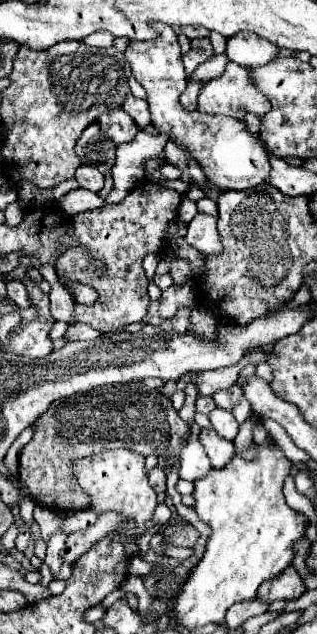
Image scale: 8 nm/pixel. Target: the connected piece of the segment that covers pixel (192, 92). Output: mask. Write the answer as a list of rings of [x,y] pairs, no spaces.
[[[190,82],[190,84],[186,86],[186,90],[182,92],[180,102],[184,104],[186,110],[196,110],[196,108],[198,108],[198,92],[200,92],[202,84],[204,84],[204,82]]]

